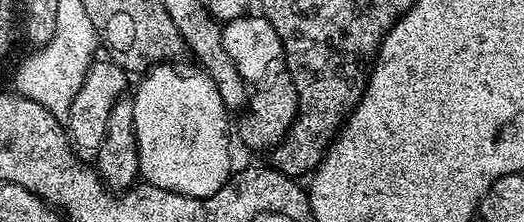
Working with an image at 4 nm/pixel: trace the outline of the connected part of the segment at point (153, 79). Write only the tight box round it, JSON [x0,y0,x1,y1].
[131,66,231,198]

